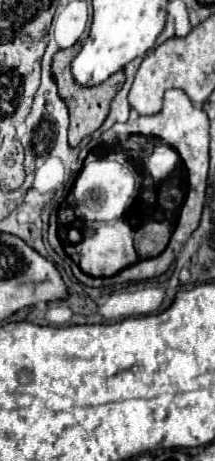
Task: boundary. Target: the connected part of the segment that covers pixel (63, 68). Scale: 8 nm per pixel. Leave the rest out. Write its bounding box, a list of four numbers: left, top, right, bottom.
[51,42,125,146]

